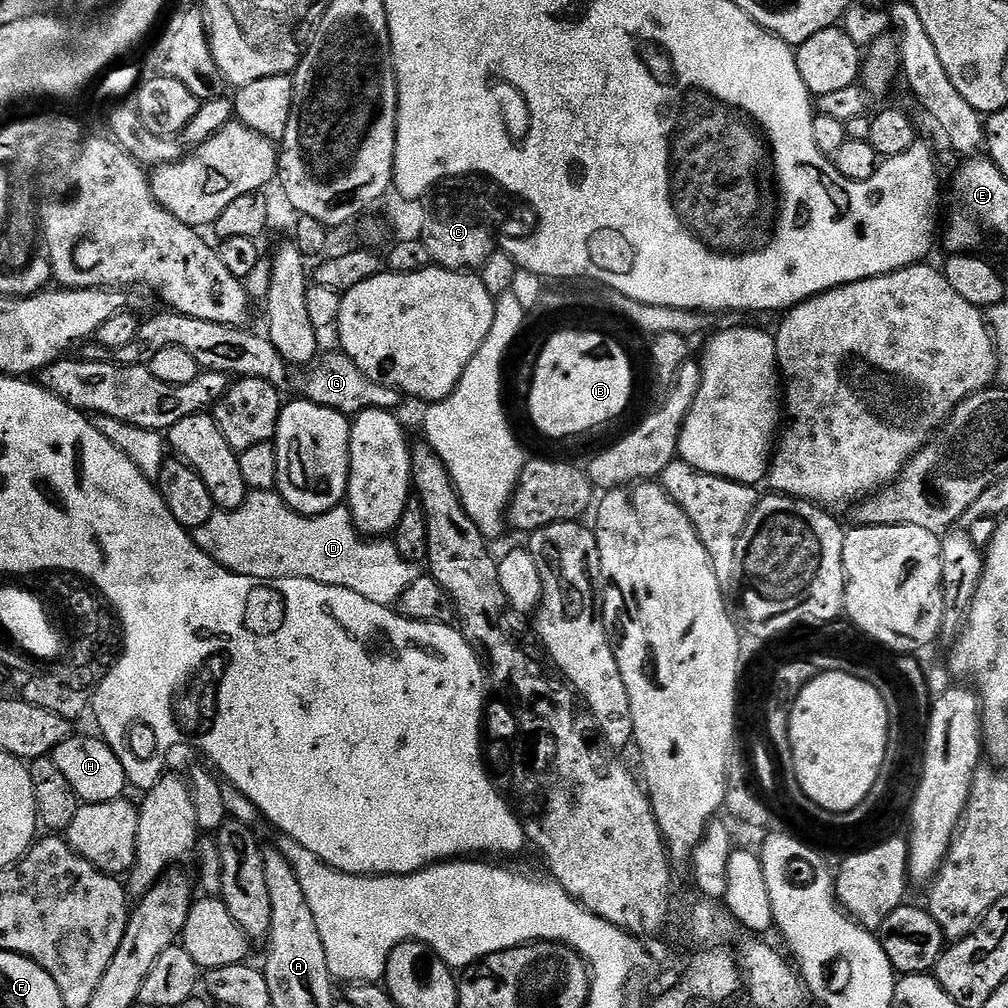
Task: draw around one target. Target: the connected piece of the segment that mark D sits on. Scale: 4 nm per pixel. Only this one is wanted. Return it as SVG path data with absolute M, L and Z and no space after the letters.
M272 490L253 491L244 504L232 512L215 511L205 524L193 529L192 537L204 552L215 557L223 568L231 572L259 580L281 580L287 576L310 578L314 582L354 590L354 594L362 594L362 598L370 598L370 602L389 606L400 600L406 586L410 586L410 582L414 582L418 575L417 565L406 560L391 539L365 538L356 528L347 507L331 508L320 516L294 518L292 509Z

